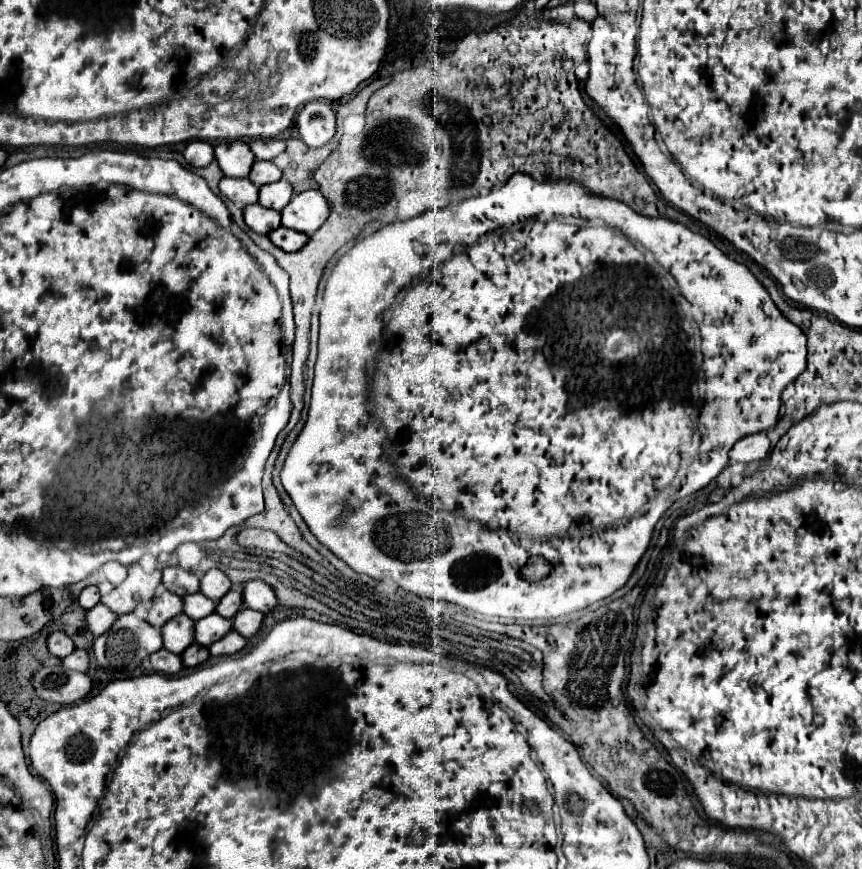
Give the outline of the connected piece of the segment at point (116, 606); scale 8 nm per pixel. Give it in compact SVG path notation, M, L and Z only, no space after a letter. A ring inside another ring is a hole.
M138 563L128 567L128 577L124 583L114 587L108 595L102 597L102 603L114 613L130 613L138 603L148 603L154 597L156 587L162 581L162 571L146 573Z

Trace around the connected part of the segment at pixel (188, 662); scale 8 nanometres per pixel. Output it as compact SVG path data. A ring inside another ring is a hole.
M192 643L184 653L182 653L182 661L184 661L184 667L198 667L202 665L206 659L208 659L208 649L198 645L198 643Z

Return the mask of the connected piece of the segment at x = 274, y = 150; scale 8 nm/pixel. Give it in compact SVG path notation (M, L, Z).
M256 139L250 143L250 149L256 155L256 159L272 161L276 155L280 155L286 149L286 143L280 139Z

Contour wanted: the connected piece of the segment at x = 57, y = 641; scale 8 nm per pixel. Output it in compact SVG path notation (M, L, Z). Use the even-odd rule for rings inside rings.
M56 631L56 633L52 633L48 637L48 649L50 649L50 653L54 657L64 659L64 657L68 657L74 651L74 643L72 643L72 639L66 633Z

